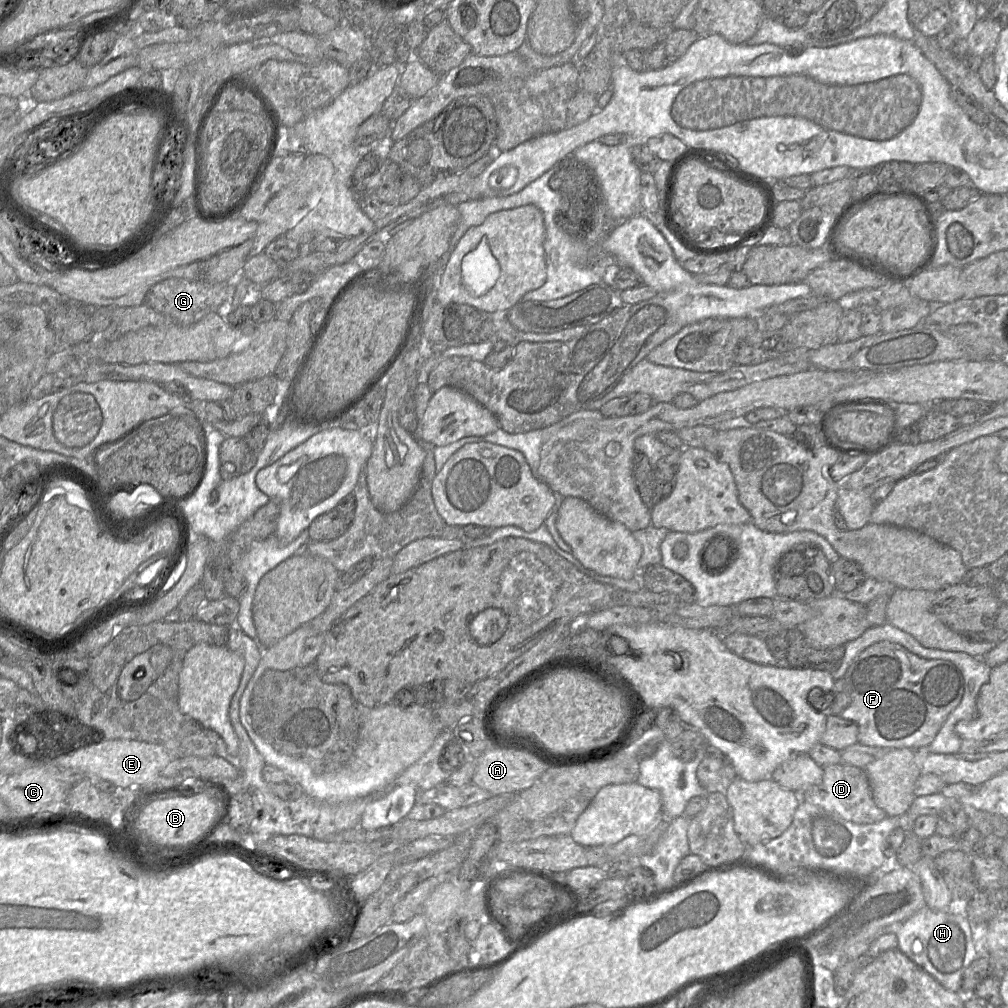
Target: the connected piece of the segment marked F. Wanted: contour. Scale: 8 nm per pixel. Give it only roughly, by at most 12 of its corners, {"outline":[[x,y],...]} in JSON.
{"outline":[[882,641],[837,680],[857,743],[928,747],[959,705],[947,660]]}

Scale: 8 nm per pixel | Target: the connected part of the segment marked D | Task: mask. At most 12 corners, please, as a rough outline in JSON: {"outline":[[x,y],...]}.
{"outline":[[846,764],[822,768],[800,801],[856,824],[887,818],[868,777]]}

